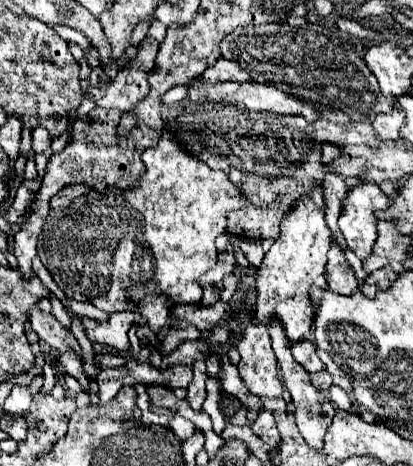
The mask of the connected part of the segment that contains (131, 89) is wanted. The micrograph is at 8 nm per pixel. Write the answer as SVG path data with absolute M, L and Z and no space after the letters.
M128 64L118 72L118 76L112 82L92 88L90 94L100 108L130 110L150 90L146 78L146 72L136 70L132 68L132 64Z

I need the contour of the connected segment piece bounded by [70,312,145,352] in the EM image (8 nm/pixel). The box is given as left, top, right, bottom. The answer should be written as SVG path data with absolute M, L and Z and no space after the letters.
M70 312L70 316L76 316L82 320L84 332L92 344L108 344L112 348L118 348L122 352L130 350L132 344L128 340L128 330L136 320L145 323L144 318L133 312L114 312L106 320L94 320L88 316L80 316Z

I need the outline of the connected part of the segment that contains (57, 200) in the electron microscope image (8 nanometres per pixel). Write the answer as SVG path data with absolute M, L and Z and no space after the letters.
M72 184L72 186L66 186L62 192L58 192L52 200L52 208L58 208L58 206L68 206L76 196L80 194L86 194L88 190L93 190L86 184Z

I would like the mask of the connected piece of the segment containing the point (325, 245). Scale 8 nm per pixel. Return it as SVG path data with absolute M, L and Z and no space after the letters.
M314 186L314 190L308 190L302 198L298 198L298 202L294 202L294 210L290 210L290 214L282 218L280 236L276 238L272 248L264 254L264 260L256 272L256 290L258 290L256 320L270 324L274 318L278 318L284 324L284 330L292 344L304 338L312 328L316 308L316 302L310 300L312 286L330 290L358 290L352 268L344 260L340 246L332 242L332 232L324 220L324 210L326 206L320 186Z

